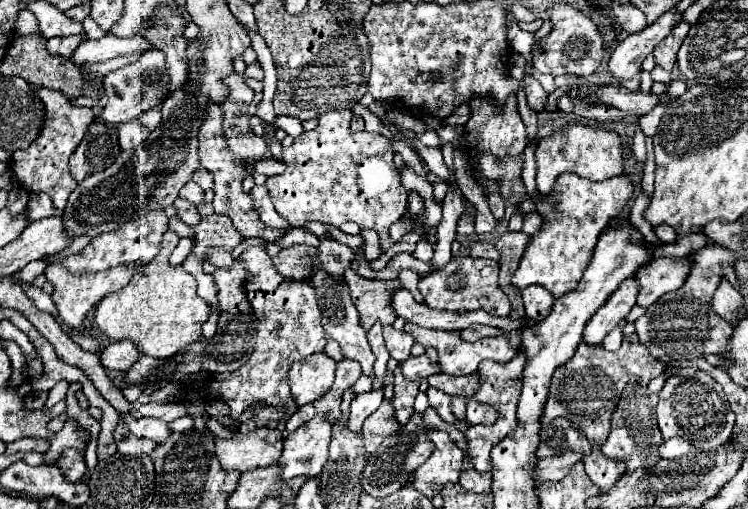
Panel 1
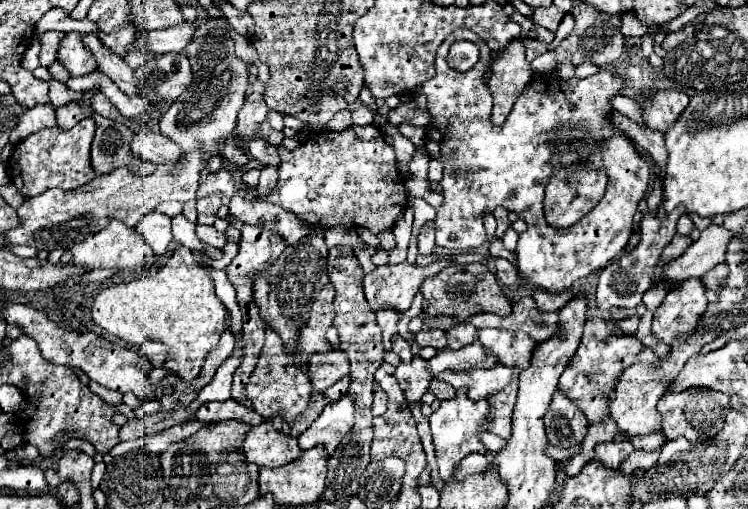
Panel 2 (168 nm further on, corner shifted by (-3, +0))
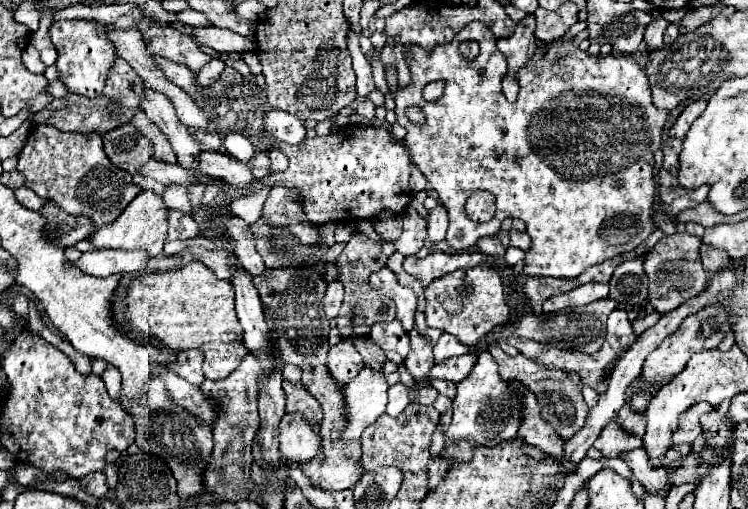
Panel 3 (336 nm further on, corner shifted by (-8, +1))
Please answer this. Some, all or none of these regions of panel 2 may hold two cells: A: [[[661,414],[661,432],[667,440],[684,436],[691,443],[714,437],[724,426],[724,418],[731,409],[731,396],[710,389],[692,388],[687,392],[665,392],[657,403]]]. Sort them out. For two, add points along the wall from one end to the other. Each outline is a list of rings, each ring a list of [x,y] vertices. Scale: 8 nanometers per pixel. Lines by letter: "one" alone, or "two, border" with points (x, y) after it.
A: one

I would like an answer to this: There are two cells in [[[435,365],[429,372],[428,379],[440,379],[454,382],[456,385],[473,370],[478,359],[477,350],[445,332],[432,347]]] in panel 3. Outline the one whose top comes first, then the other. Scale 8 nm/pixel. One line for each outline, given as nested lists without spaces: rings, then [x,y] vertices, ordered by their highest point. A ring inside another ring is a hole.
[[[448,332],[442,334],[432,349],[435,363],[441,363],[452,356],[460,356],[474,350],[472,347],[462,344],[456,336],[452,336]]]
[[[472,350],[460,356],[452,356],[443,360],[441,363],[435,363],[429,372],[428,379],[440,379],[454,382],[456,385],[473,370],[478,359],[477,350]]]

